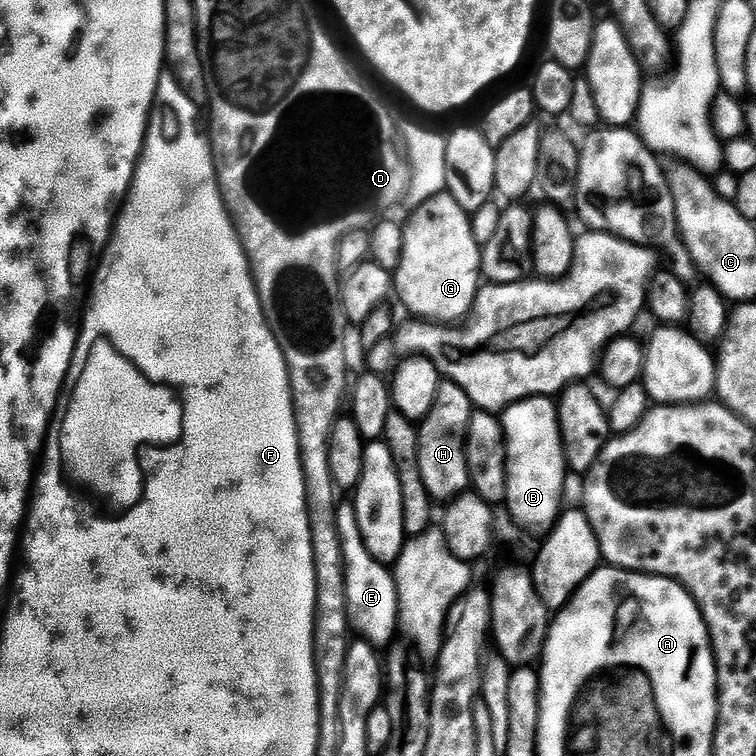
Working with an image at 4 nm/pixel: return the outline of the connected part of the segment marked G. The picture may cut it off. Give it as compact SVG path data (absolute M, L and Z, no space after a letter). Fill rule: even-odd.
M441 194L431 200L423 201L419 205L421 208L417 210L412 216L412 221L409 224L405 223L403 225L404 230L404 254L400 267L396 269L394 273L394 292L398 297L400 295L400 300L413 312L413 317L419 318L424 322L431 322L441 326L452 326L457 322L455 320L463 321L465 317L471 313L472 308L476 305L476 293L480 291L482 287L482 273L480 271L480 254L482 251L482 245L478 243L474 238L474 230L472 229L472 216L462 208L454 200L450 194Z

